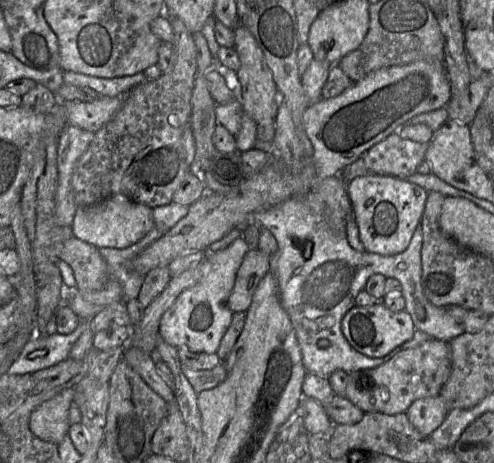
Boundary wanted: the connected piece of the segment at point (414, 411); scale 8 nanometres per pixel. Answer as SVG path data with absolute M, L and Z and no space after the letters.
M437 395L414 401L406 414L419 432L430 437L443 423L449 411L444 399Z

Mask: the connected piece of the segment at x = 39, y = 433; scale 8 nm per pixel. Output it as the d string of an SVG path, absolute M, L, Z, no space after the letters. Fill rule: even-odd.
M74 387L66 388L39 405L30 415L31 432L41 440L59 445L68 434L69 407L74 395Z

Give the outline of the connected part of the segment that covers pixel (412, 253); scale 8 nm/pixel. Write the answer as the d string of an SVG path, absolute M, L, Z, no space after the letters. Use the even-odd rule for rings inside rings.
M314 184L314 189L306 192L305 194L302 194L299 196L294 196L293 198L290 198L277 206L269 207L269 208L263 209L263 210L255 213L253 219L260 227L267 228L269 231L271 231L271 233L273 234L273 236L277 240L278 249L274 254L272 254L270 256L270 271L275 275L276 280L278 282L280 302L281 302L281 305L284 308L284 310L287 312L287 314L291 320L291 323L294 327L296 337L297 337L297 340L298 340L298 343L300 346L301 354L302 354L303 365L304 365L307 372L317 374L321 377L329 377L334 371L339 370L339 369L350 374L354 371L378 367L381 364L387 362L389 359L391 359L392 353L394 356L394 353L397 353L398 351L401 352L401 350L405 350L407 348L412 347L412 341L414 340L414 338L416 336L417 330L420 330L422 332L429 334L432 338L443 340L446 342L449 342L450 340L456 338L457 336L459 336L465 332L464 325L457 323L454 319L452 319L446 313L446 311L445 311L446 307L437 307L437 306L431 304L424 295L422 285L421 285L421 276L422 276L421 248L422 248L422 241L423 241L423 234L422 234L421 226L417 227L417 229L415 230L415 232L413 234L413 237L411 239L409 246L401 253L398 253L395 255L384 256L384 255L380 255L377 253L368 252L368 251L359 252L359 251L353 249L349 245L347 238L346 238L345 229L335 230L335 229L332 229L328 225L326 217L324 215L324 202L322 201L321 197L316 192L315 184ZM373 274L382 274L386 278L393 277L393 278L396 278L397 280L399 280L399 282L401 283L401 286L402 286L401 292L402 292L403 297L405 298L405 310L411 315L414 326L416 328L416 331L415 331L412 339L410 339L409 341L396 347L394 350L389 352L386 357L379 357L379 358L369 357L369 356L366 356L366 355L356 351L348 343L348 341L344 337L342 330L341 330L341 321L342 321L345 313L348 310L350 310L352 307L356 306L355 305L355 298L357 297L358 293L364 289L368 278Z

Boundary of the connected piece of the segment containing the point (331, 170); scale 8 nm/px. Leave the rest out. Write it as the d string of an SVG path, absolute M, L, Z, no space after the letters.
M423 60L373 71L340 95L311 103L303 113L303 125L314 149L310 162L316 167L316 179L341 175L343 169L361 158L372 146L397 133L413 117L446 107L450 98L451 84L443 62Z

